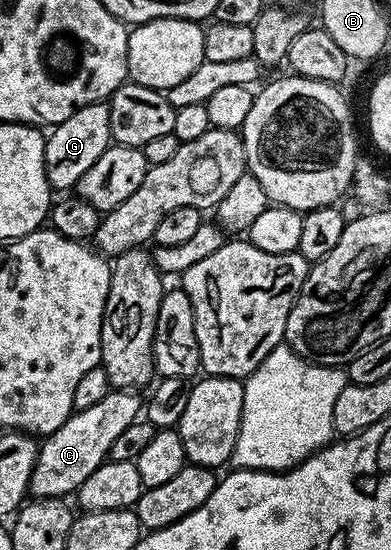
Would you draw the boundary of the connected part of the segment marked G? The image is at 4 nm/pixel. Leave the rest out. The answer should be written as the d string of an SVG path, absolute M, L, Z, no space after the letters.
M107 102L91 103L66 117L66 121L55 124L47 132L44 140L44 164L46 177L50 181L53 192L68 193L76 186L76 182L102 157L102 153L112 143L110 133L110 109Z

